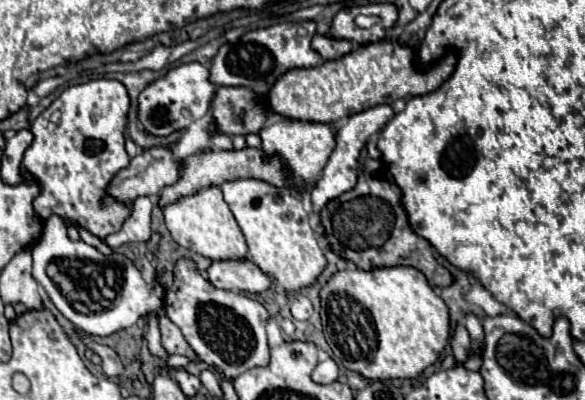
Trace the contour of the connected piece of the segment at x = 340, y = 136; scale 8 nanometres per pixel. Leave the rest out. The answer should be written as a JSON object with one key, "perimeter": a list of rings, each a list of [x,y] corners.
{"perimeter":[[[381,104],[381,106],[373,106],[373,108],[367,108],[363,112],[357,112],[357,114],[351,114],[349,120],[337,130],[337,146],[333,150],[333,154],[329,156],[325,168],[323,168],[323,176],[317,180],[317,184],[313,186],[311,190],[311,198],[313,198],[313,210],[321,210],[325,208],[325,204],[349,190],[355,188],[357,184],[357,178],[359,178],[359,156],[361,156],[361,150],[365,148],[367,140],[371,134],[379,132],[387,120],[391,120],[395,114],[395,110],[387,104]]]}

